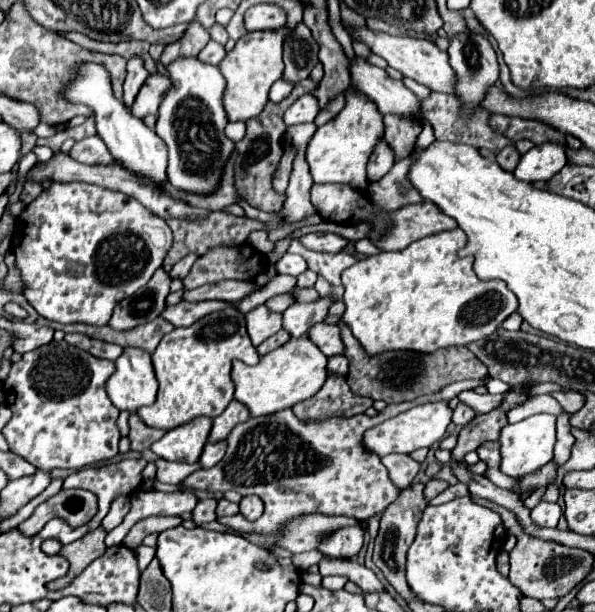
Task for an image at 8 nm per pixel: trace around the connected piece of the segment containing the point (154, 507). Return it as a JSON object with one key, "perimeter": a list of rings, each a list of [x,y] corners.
{"perimeter":[[[138,490],[132,496],[132,508],[126,514],[124,522],[108,532],[106,546],[120,546],[126,534],[130,532],[130,528],[148,516],[182,516],[184,512],[192,512],[196,502],[198,498],[190,490],[174,492],[174,494],[166,494],[158,490],[152,492]]]}

